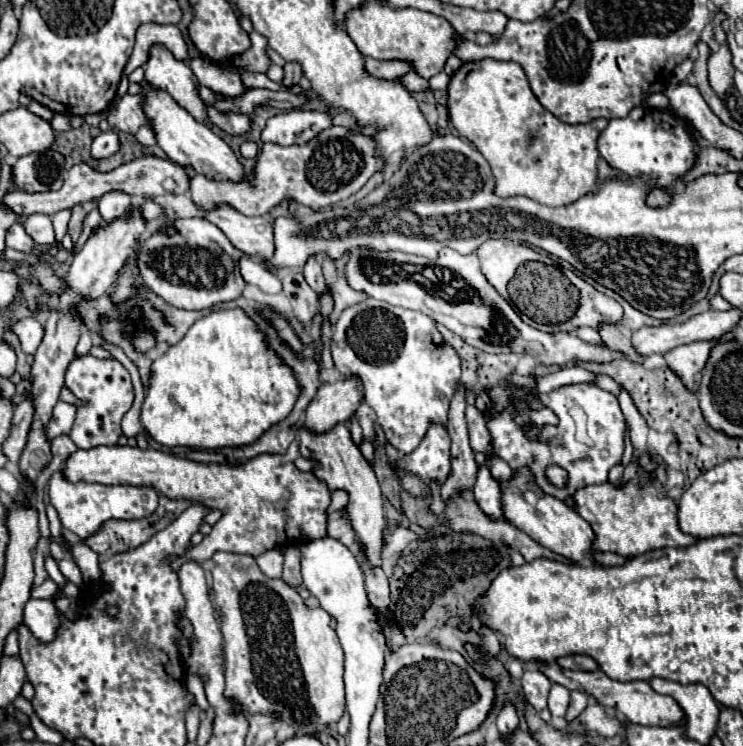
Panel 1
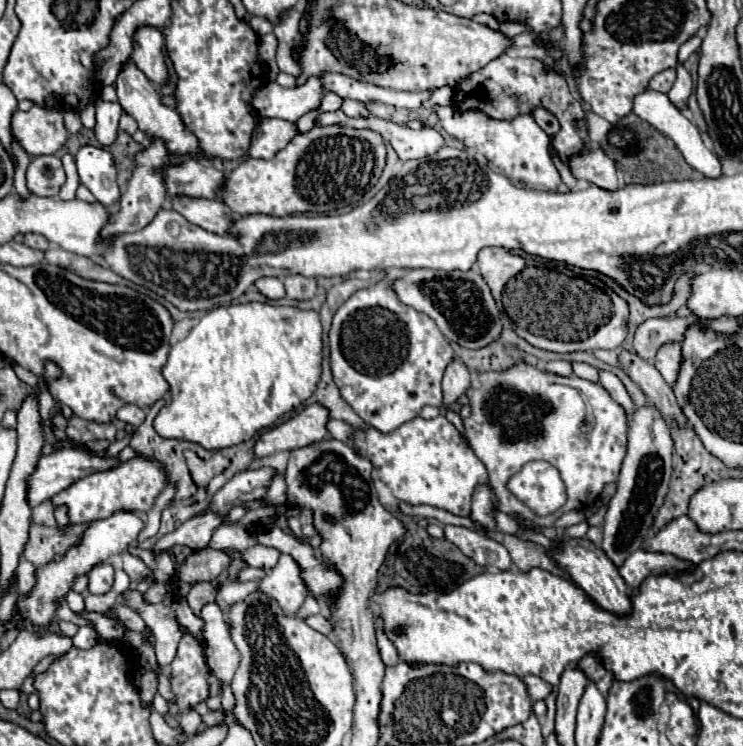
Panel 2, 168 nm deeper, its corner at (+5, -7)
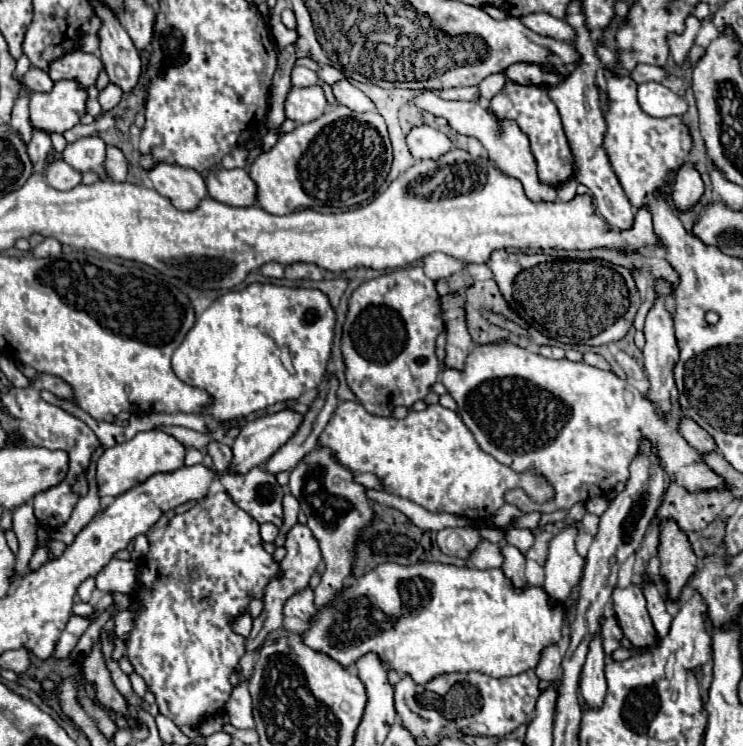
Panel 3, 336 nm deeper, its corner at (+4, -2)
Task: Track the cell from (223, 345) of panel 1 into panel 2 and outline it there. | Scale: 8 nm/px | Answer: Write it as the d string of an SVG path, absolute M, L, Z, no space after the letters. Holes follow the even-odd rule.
M260 302L214 308L206 312L190 334L168 354L162 376L170 384L170 400L156 414L154 430L166 440L194 442L206 450L222 450L242 444L256 432L274 426L284 414L312 396L320 380L320 362L322 326L318 312Z

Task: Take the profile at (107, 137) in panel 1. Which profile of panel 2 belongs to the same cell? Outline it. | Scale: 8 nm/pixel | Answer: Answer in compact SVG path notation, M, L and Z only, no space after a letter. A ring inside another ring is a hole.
M98 100L96 102L96 140L100 142L100 146L110 146L116 142L116 134L118 134L118 120L122 114L122 106L118 102L104 102Z

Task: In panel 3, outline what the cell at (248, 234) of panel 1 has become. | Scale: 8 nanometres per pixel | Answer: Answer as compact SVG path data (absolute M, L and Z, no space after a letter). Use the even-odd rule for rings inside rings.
M153 163L145 175L149 177L153 189L163 197L171 199L175 207L191 211L197 207L199 199L207 197L207 187L203 177L193 171L171 163Z

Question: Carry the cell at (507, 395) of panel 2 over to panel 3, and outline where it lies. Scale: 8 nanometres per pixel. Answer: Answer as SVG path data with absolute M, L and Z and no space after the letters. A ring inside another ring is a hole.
M501 339L497 343L475 345L467 355L463 369L445 369L441 373L441 383L455 399L459 417L483 451L513 467L515 471L539 471L539 475L543 475L553 487L551 503L535 503L523 489L507 493L505 501L517 505L523 513L553 513L557 509L569 509L575 503L585 503L591 497L613 491L617 483L625 483L629 479L629 465L637 457L641 441L651 443L651 453L659 457L667 477L685 487L689 493L717 491L725 487L725 479L705 463L699 451L695 451L675 427L657 415L653 403L625 379L619 379L613 371L597 369L583 361L575 363L569 359L547 359Z

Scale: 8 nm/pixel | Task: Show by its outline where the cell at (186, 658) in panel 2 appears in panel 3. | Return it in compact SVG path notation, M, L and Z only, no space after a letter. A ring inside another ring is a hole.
M227 491L197 501L189 511L171 517L159 541L149 543L149 553L139 565L139 589L133 601L139 613L133 629L125 639L127 659L137 675L147 683L147 691L155 695L159 713L169 717L177 727L199 727L207 717L219 715L231 697L229 683L239 659L245 655L245 637L235 633L231 623L243 615L253 599L263 599L263 591L273 577L281 575L279 563L263 549L259 523L239 509Z

